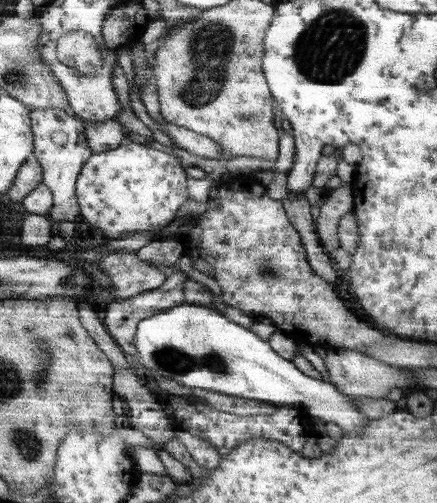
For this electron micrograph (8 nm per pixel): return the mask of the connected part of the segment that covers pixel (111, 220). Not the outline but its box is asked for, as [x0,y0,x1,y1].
[78,142,192,240]

